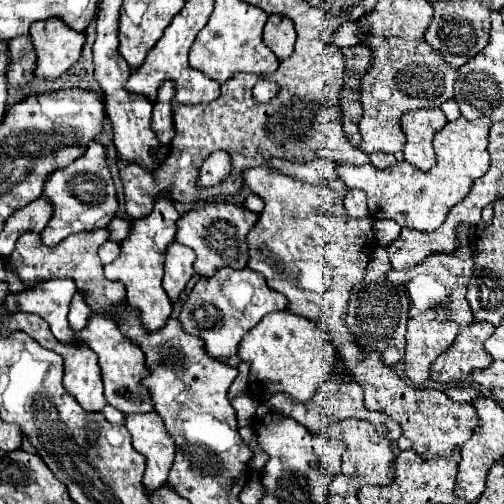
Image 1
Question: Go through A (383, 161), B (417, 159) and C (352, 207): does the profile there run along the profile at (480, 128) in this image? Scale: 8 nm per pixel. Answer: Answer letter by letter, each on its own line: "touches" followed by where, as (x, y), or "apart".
A: touches (381, 168)
B: touches (434, 153)
C: touches (366, 197)

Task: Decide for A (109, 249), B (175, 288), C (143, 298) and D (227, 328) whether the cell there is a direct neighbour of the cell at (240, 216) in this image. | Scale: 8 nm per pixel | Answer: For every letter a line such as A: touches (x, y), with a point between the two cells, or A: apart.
A: apart
B: touches (191, 250)
C: touches (176, 228)
D: touches (224, 267)

